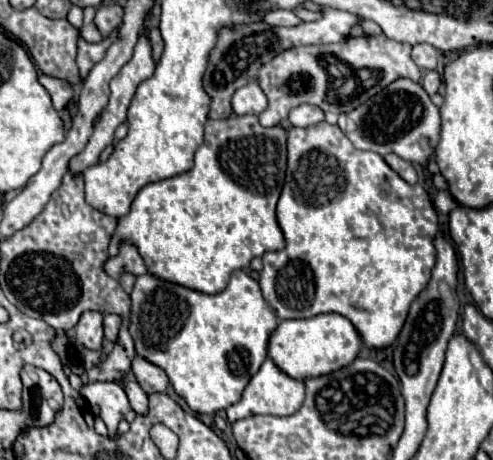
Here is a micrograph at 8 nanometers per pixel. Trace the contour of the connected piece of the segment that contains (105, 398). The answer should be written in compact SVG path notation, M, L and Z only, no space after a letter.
M91 382L81 386L81 396L99 408L99 416L109 428L109 436L117 436L119 420L129 412L129 400L125 390L117 382Z

